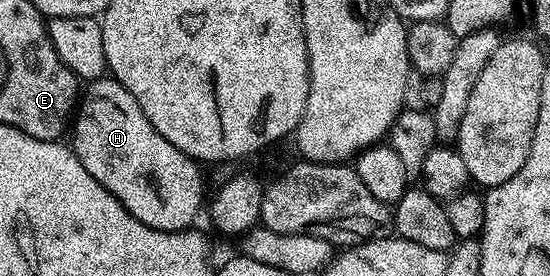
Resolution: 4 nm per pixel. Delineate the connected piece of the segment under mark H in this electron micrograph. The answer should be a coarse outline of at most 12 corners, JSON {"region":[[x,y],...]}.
{"region":[[118,79],[84,88],[83,169],[143,225],[192,228],[202,164]]}

